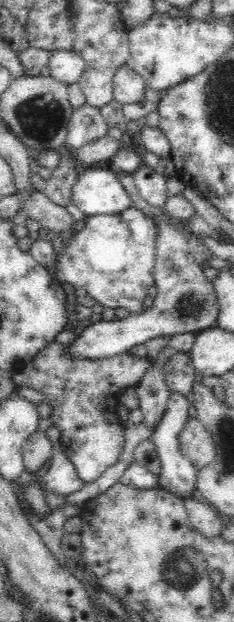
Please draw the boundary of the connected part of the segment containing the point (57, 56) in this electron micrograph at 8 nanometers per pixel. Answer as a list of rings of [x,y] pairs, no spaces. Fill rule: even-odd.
[[[50,51],[47,68],[50,75],[58,82],[73,84],[78,82],[85,68],[84,58],[73,51]]]

